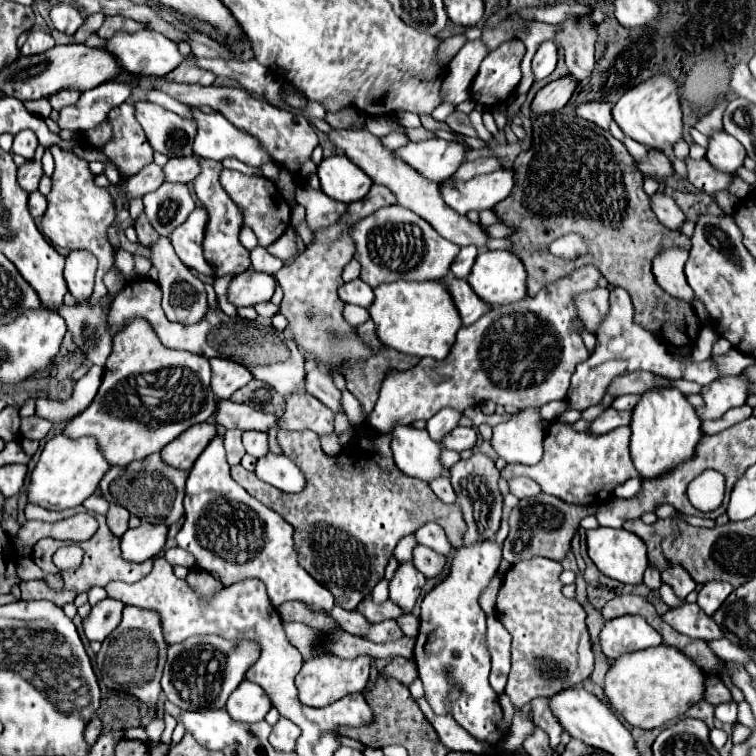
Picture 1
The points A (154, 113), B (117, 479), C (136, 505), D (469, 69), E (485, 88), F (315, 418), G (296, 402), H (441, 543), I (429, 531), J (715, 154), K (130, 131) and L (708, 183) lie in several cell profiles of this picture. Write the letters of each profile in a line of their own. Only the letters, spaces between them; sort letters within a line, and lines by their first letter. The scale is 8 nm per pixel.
A
B C
D
E
F G
H I
J
K
L

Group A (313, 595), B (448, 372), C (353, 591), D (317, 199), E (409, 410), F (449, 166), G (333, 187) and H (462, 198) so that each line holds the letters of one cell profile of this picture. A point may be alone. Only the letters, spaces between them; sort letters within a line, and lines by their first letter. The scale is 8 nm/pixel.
A
B E
C
D
F
G
H

